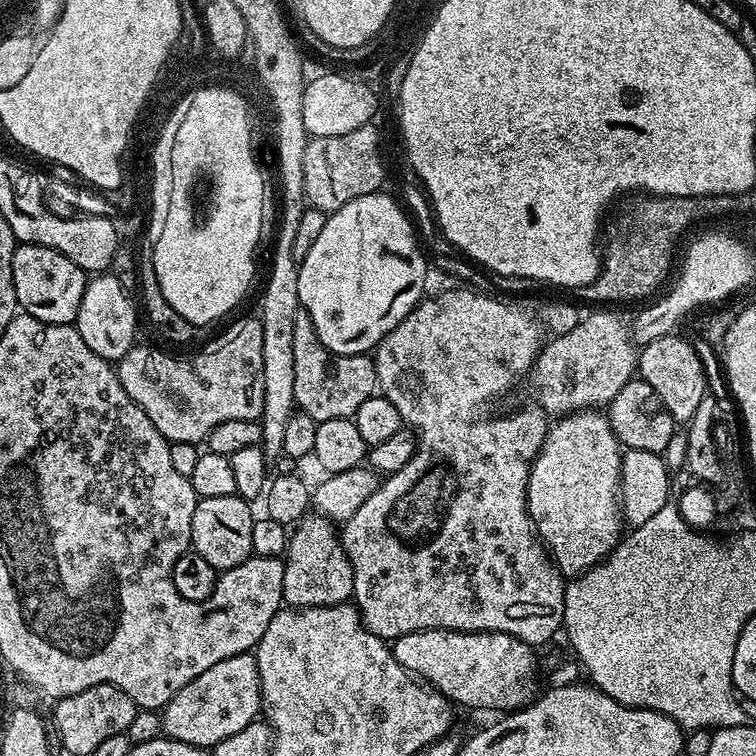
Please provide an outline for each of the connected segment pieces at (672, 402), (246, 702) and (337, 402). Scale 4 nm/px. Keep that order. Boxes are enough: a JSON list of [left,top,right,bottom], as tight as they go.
[[638,334,710,426],[162,652,262,750],[294,310,377,422]]

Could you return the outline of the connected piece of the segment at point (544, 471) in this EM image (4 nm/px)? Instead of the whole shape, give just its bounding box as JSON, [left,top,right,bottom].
[528,410,622,578]

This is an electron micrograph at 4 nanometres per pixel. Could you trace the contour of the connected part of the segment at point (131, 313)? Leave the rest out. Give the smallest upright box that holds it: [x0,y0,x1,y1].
[74,274,138,362]

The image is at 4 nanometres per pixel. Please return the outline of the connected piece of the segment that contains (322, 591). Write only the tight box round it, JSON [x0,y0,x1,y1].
[282,514,354,608]

